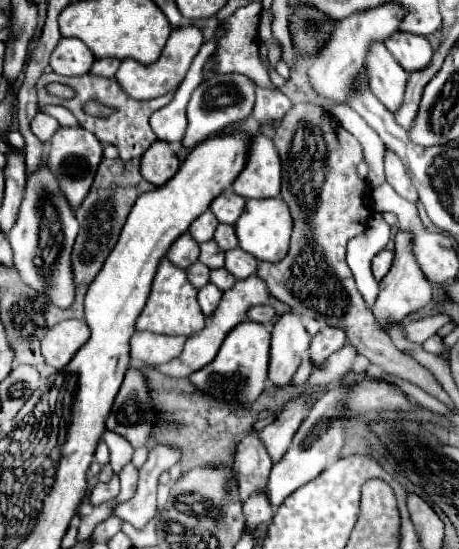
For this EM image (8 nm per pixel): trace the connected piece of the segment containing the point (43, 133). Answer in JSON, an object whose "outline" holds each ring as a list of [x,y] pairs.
{"outline":[[[36,113],[36,117],[34,117],[32,123],[30,123],[32,133],[34,133],[42,143],[46,143],[46,141],[54,135],[54,131],[56,131],[58,127],[60,127],[60,123],[54,121],[54,117],[50,117],[50,115],[46,115],[46,113]]]}

